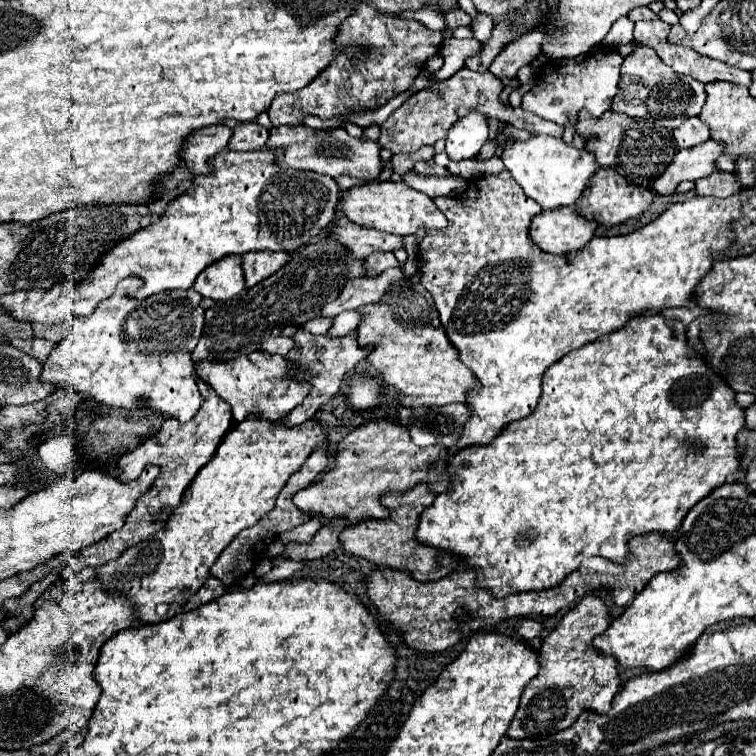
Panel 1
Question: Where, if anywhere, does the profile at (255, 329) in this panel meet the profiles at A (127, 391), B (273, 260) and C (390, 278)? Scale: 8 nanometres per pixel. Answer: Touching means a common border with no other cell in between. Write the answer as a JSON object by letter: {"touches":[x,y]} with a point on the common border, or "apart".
{"A":{"touches":[199,339]},"B":{"touches":[270,275]},"C":{"touches":[340,292]}}

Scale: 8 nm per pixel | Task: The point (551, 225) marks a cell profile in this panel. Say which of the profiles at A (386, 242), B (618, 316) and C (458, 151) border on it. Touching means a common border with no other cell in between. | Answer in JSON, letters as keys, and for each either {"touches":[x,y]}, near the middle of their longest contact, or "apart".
{"A":"apart","B":{"touches":[547,251]},"C":"apart"}

